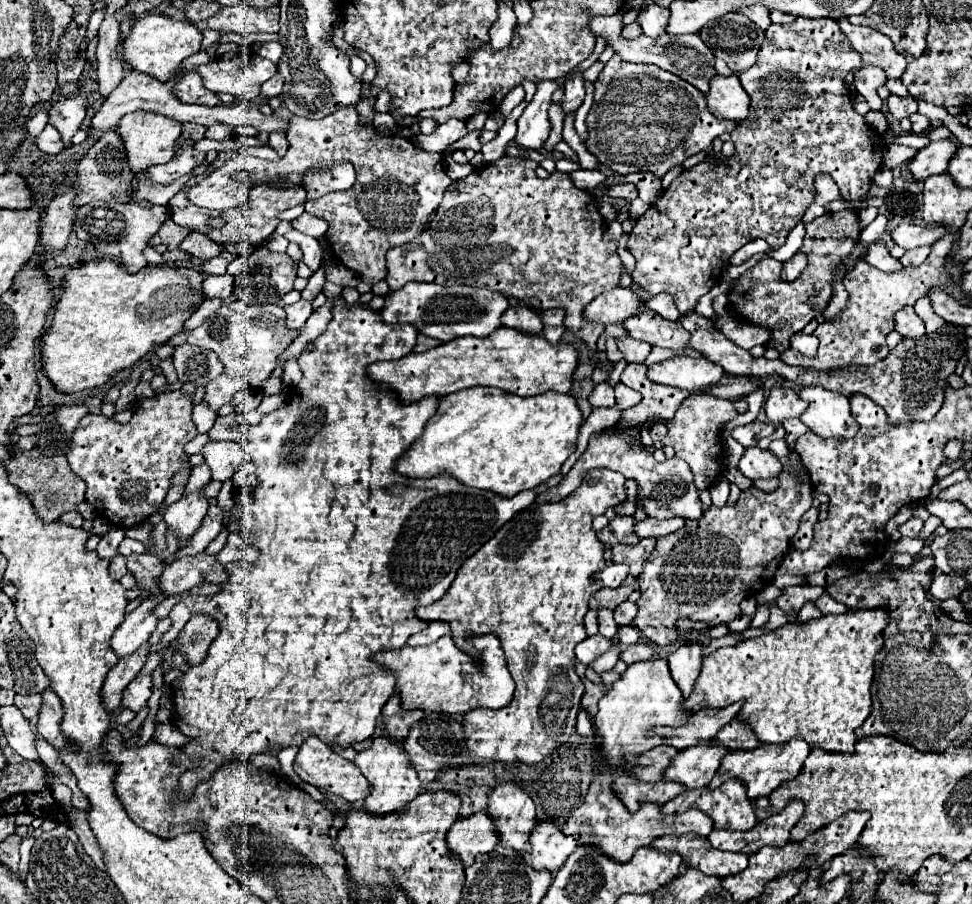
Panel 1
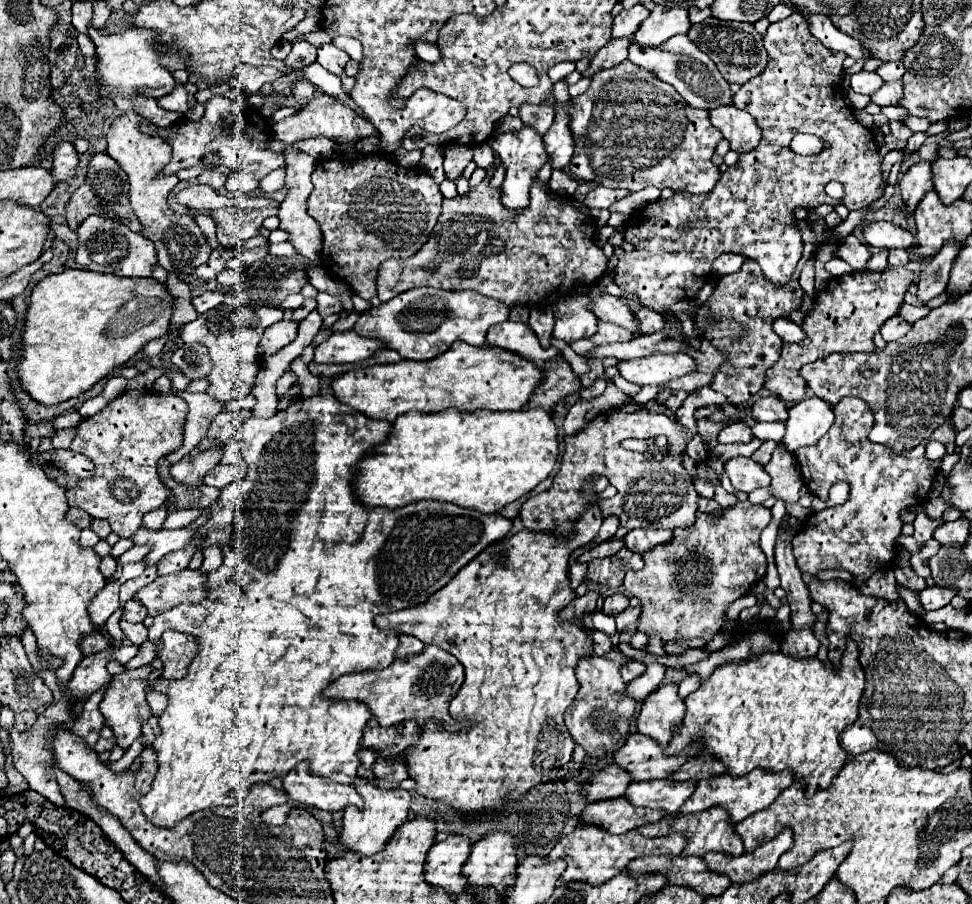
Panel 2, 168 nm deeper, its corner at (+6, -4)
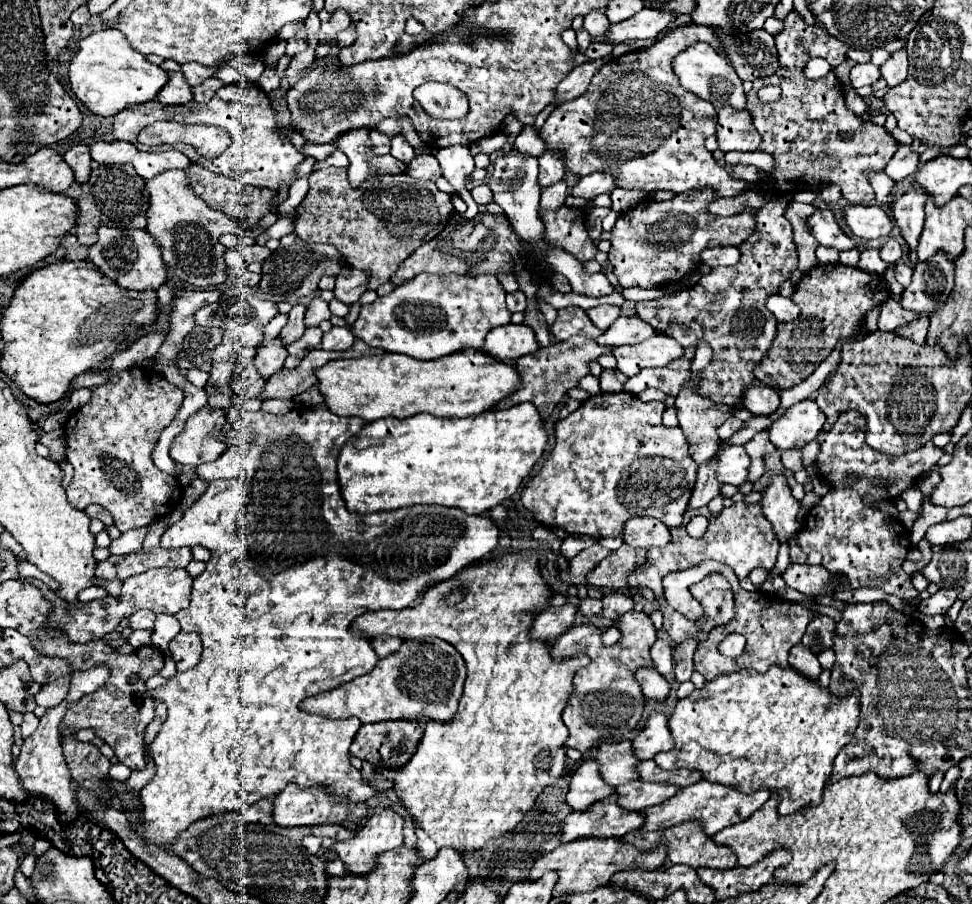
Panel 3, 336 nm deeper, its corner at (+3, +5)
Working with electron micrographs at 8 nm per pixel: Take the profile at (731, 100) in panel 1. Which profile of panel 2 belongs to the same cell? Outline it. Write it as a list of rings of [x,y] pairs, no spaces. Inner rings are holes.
[[[724,106],[712,110],[710,120],[730,142],[730,150],[738,154],[754,150],[756,144],[760,142],[762,134],[756,120],[748,112],[738,110],[736,106]]]

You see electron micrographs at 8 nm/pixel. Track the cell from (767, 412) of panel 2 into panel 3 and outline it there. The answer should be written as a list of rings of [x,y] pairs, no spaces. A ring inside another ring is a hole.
[[[753,385],[745,391],[743,405],[753,415],[771,415],[779,409],[779,393],[767,385]]]

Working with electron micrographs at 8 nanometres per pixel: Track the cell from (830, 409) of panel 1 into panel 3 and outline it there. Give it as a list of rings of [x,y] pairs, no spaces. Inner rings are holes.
[[[803,399],[791,405],[791,409],[769,427],[769,439],[779,451],[801,449],[815,439],[823,423],[825,415],[819,411],[817,403],[813,399]]]

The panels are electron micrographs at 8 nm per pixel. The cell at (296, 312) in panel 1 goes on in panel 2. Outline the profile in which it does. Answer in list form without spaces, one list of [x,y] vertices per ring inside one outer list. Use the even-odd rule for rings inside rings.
[[[280,320],[272,324],[262,336],[262,342],[258,346],[258,356],[262,360],[266,360],[268,356],[274,356],[278,350],[288,346],[296,338],[296,332],[298,332],[298,322],[294,320],[286,320],[286,322]]]

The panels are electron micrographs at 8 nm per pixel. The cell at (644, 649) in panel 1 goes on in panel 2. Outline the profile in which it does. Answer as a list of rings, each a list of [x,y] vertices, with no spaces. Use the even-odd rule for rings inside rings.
[[[628,662],[620,672],[622,672],[622,680],[626,682],[626,684],[630,684],[634,678],[638,678],[640,674],[644,674],[644,670],[646,670],[646,666],[642,664],[642,662]]]

